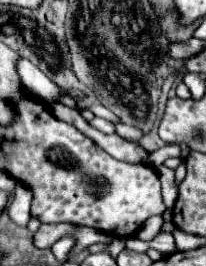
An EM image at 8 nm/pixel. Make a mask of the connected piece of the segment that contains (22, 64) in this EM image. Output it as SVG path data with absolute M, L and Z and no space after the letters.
M18 59L16 69L20 75L20 81L26 85L26 89L38 97L42 97L48 103L56 103L58 95L64 95L64 89L60 89L56 83L52 83L42 71L38 71L28 59Z

